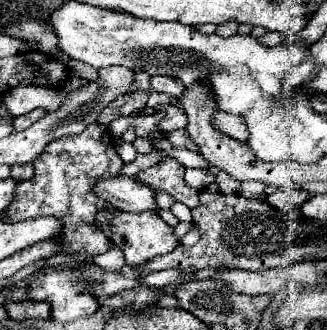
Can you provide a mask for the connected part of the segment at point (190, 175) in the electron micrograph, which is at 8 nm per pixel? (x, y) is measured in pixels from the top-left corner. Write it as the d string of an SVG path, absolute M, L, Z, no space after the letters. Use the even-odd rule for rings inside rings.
M187 168L187 170L185 170L185 182L187 182L191 188L203 190L203 188L207 188L213 180L215 180L215 174L213 174L213 172L199 170L199 168Z

